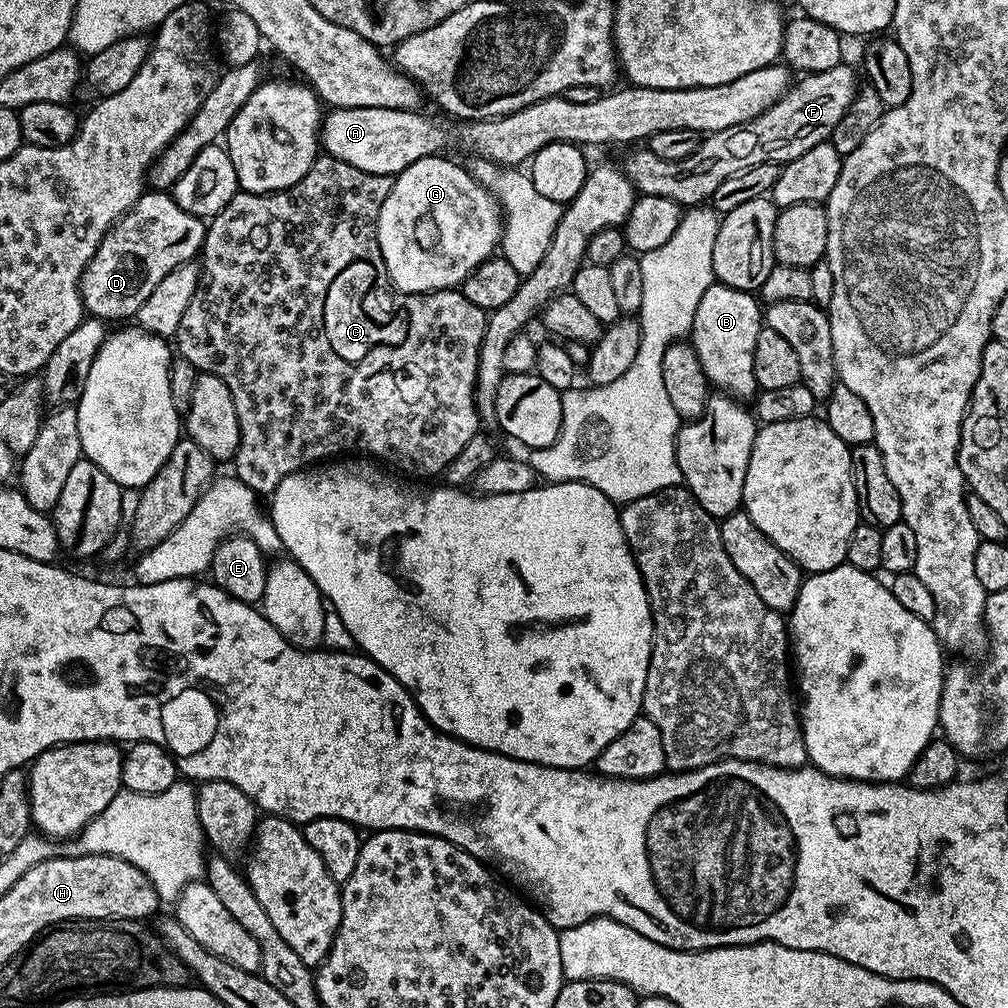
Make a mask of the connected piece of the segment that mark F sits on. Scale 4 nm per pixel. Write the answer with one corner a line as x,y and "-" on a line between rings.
842,62
830,70
809,72
801,75
789,87
788,93
782,98
778,98
778,102
774,102
774,106
770,106
770,110
758,114
758,118
754,118
750,122
742,122
742,126
730,126
730,130
707,133
694,150
694,154
677,160
663,160
658,158
658,154
651,152
647,146
640,146
632,150
637,150
637,152
630,153
622,161
622,167
628,175
628,181
636,187
639,195
670,198
681,206
703,205
705,202
711,201
714,190
718,190
718,186
722,186
722,182
726,182
726,178
763,164
786,165
794,158
806,154
806,150
814,150
814,146
831,141
834,126
838,126
838,122
842,122
846,110
850,110
850,102
854,102
857,87
856,72
848,65
848,62

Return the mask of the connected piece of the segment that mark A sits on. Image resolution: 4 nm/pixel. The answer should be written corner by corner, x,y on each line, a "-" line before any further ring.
333,108
323,117
320,143
327,155
350,162
350,166
358,166
366,174
395,177
414,162
443,153
448,144
447,130
422,113
389,108

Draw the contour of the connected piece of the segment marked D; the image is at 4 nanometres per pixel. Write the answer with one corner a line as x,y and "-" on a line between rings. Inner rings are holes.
164,190
145,191
134,202
134,206
117,224
109,228
102,238
94,258
86,266
80,279
80,297
84,311
89,317
105,322
135,317
136,312
154,294
154,286
178,266
195,261
204,247
206,224
201,217
190,214
178,206
176,199

